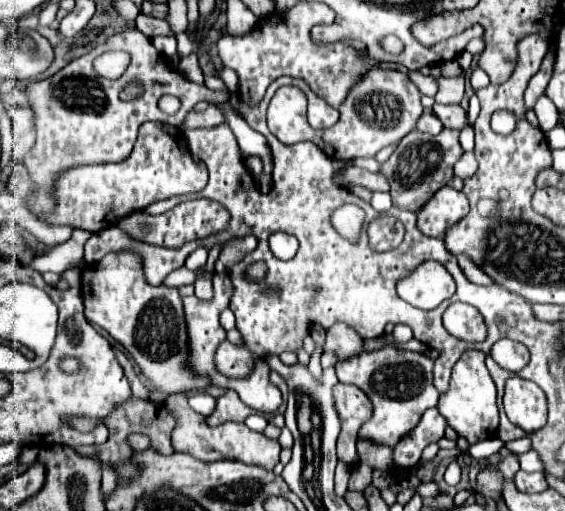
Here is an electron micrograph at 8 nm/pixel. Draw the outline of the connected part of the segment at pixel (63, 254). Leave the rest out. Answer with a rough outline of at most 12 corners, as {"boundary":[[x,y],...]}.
{"boundary":[[73,229],[71,239],[35,257],[31,269],[65,273],[87,269],[83,247],[89,231]]}

